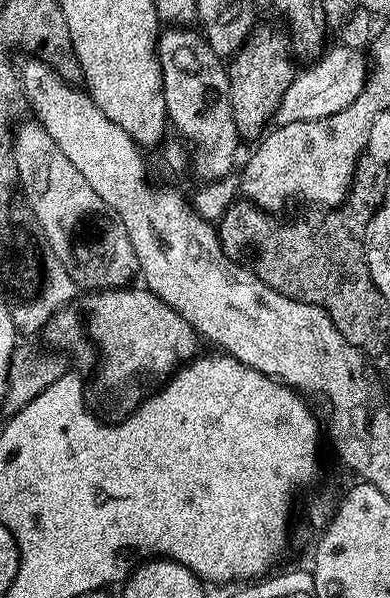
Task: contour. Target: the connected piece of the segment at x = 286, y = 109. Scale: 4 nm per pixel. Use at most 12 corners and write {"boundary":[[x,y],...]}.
{"boundary":[[343,44],[295,73],[279,126],[344,112],[366,87],[368,58]]}

